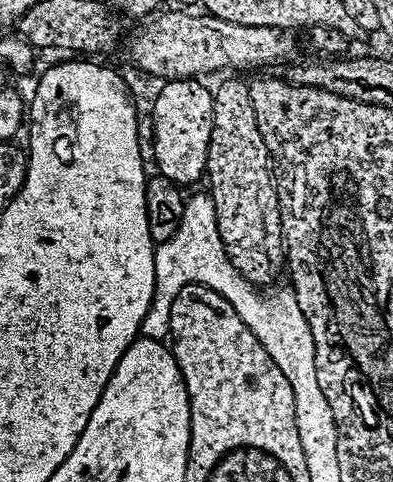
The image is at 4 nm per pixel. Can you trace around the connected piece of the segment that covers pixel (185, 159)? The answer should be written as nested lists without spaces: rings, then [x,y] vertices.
[[[173,78],[165,81],[152,102],[152,154],[156,157],[155,169],[166,180],[187,188],[191,182],[205,177],[208,165],[208,145],[212,131],[212,90],[203,86],[203,81],[194,78]]]

